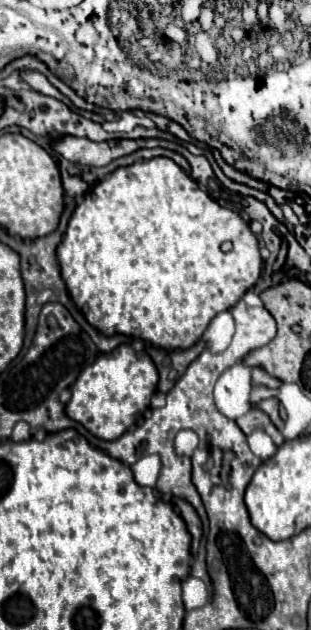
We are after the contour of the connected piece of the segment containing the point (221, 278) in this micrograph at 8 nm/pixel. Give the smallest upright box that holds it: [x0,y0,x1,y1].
[58,158,262,350]

